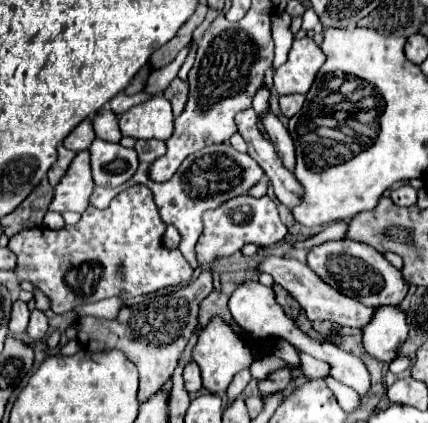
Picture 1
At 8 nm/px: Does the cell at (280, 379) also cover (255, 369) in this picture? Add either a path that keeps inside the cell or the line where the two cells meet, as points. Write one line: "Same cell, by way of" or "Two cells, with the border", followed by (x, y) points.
Two cells, with the border (259, 381), (265, 380), (266, 378), (268, 378), (268, 376), (270, 376), (270, 374), (276, 372), (276, 370), (281, 370), (282, 368), (290, 369)

